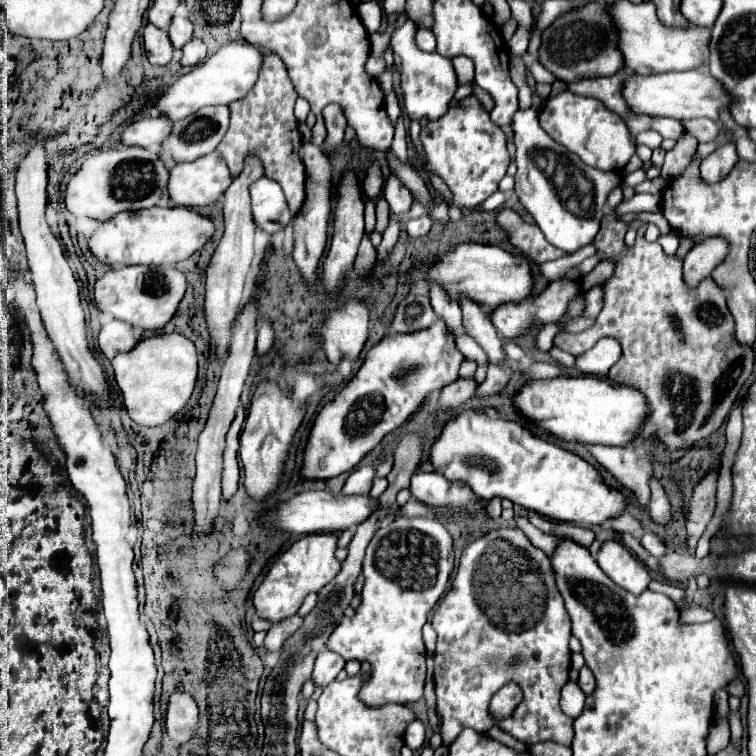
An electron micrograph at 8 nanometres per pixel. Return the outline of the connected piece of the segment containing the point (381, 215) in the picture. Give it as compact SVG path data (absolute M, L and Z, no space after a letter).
M379 195L379 197L377 197L377 207L375 207L375 215L377 215L375 231L383 233L383 229L387 227L387 221L389 221L389 207L387 207L387 201L383 199L383 195Z

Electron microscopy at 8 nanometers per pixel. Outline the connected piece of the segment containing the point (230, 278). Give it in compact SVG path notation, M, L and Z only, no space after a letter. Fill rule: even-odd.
M247 159L247 167L241 171L239 177L233 179L229 189L225 191L225 207L223 207L223 219L225 219L225 231L217 243L217 249L205 269L205 323L207 331L211 337L211 343L215 345L215 355L219 361L225 359L227 349L229 349L229 339L231 339L231 327L237 315L237 305L243 297L245 289L245 277L253 261L253 233L255 225L251 219L251 207L249 207L249 191L247 187L263 177L263 167L259 159Z

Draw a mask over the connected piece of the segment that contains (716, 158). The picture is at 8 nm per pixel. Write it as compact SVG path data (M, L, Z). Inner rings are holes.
M723 143L699 163L699 177L703 179L703 183L717 183L729 175L731 167L737 163L737 159L739 157L737 157L735 145Z

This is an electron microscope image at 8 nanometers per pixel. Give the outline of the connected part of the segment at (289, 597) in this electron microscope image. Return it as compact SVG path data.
M311 533L301 537L283 555L279 555L277 561L271 565L271 569L267 571L263 583L253 593L253 607L257 611L257 617L275 625L295 615L309 593L319 591L339 573L341 563L335 557L335 549L337 549L337 535Z

